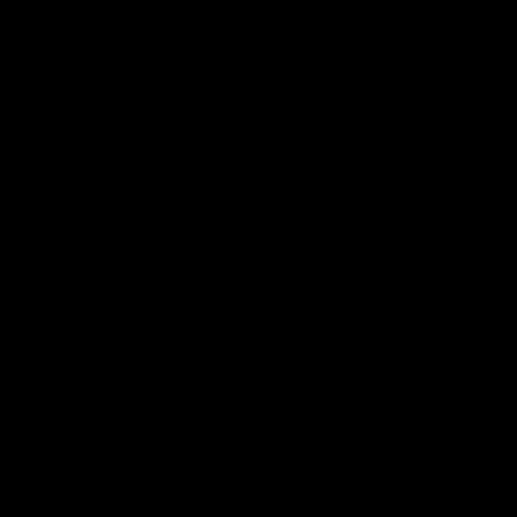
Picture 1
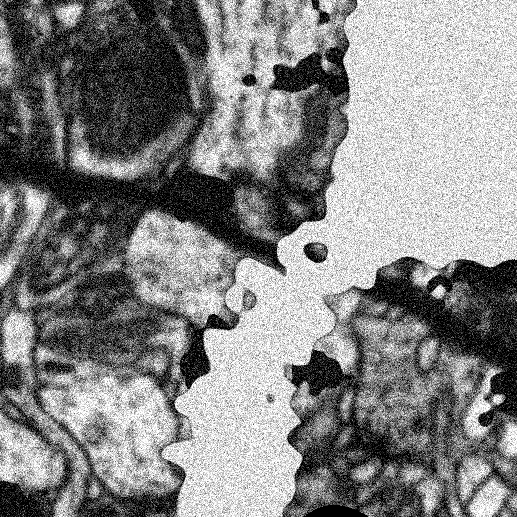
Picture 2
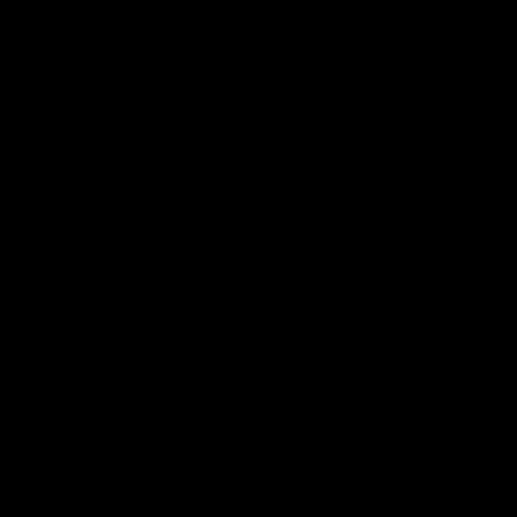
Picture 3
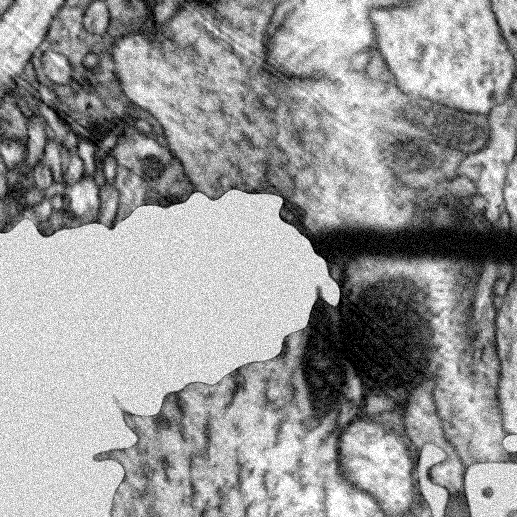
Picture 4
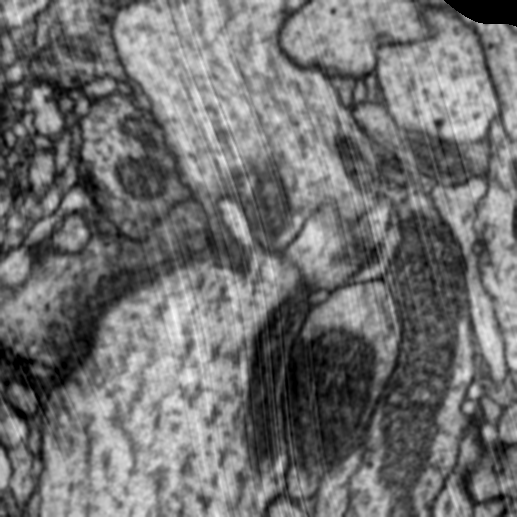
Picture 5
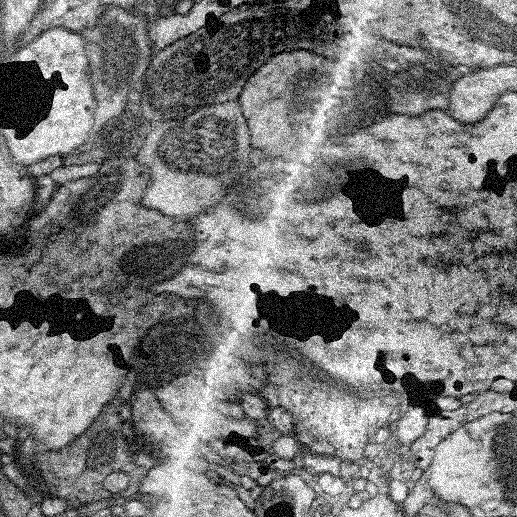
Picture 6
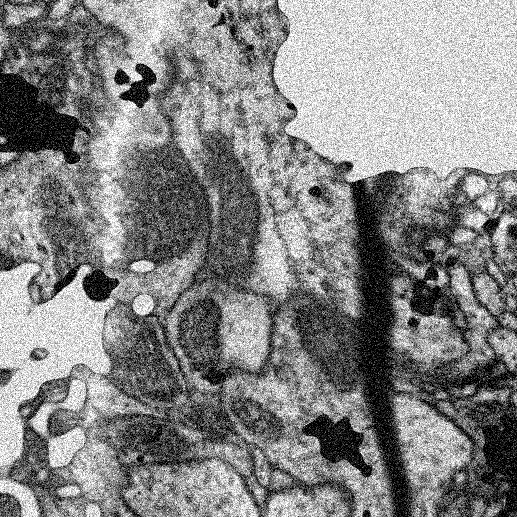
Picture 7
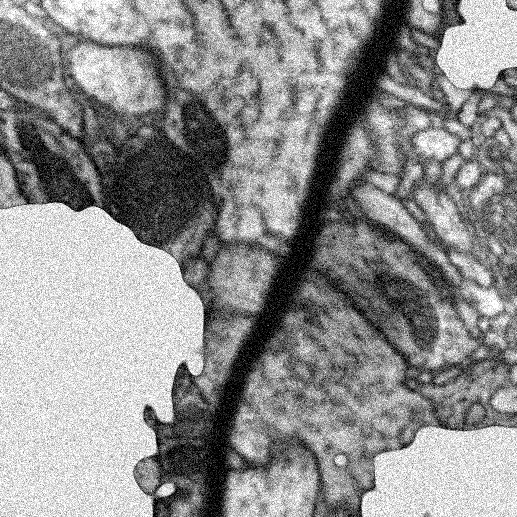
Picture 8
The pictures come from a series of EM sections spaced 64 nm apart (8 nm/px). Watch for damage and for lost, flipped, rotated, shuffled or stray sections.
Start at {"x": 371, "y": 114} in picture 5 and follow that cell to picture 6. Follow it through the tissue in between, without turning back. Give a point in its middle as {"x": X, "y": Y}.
{"x": 119, "y": 50}

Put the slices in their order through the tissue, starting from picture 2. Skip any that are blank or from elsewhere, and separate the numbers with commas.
2, 8, 4, 5, 7, 6

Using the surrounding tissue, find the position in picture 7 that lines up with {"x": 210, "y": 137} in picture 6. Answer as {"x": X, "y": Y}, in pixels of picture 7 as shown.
{"x": 189, "y": 333}

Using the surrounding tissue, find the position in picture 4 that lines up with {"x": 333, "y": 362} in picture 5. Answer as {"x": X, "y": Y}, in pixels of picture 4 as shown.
{"x": 394, "y": 305}

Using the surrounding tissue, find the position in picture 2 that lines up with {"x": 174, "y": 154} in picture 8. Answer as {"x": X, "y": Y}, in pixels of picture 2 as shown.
{"x": 152, "y": 47}

